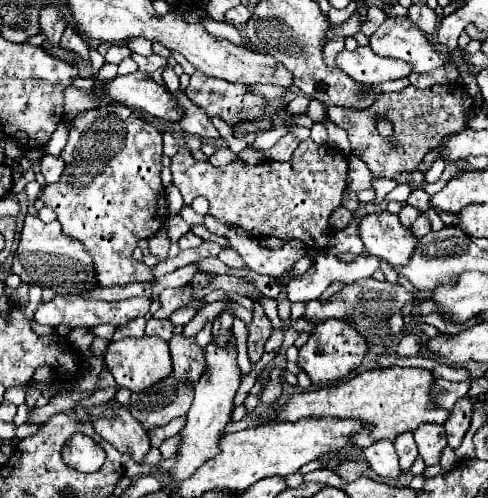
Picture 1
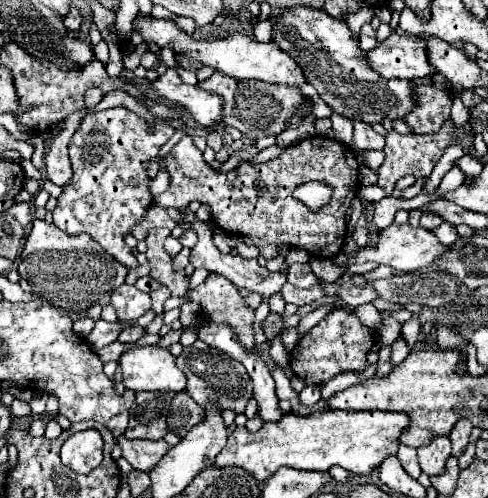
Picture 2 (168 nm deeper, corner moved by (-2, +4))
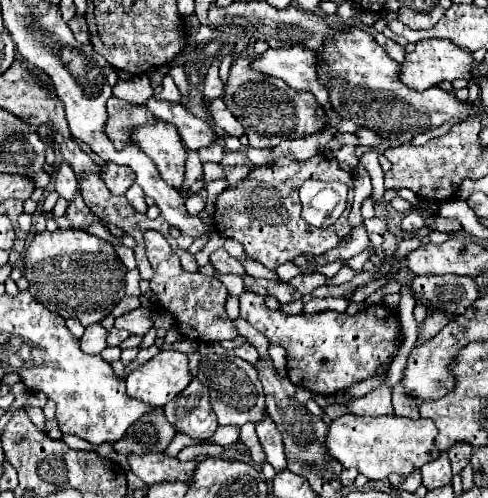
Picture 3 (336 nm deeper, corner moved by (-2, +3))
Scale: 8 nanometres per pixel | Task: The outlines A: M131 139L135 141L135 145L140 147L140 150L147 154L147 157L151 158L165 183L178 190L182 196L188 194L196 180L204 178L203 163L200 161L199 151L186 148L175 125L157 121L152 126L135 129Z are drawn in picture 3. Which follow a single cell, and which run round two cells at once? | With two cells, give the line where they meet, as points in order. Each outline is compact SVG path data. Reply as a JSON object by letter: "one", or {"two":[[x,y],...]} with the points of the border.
{"A":{"two":[[188,149],[183,171],[183,182],[180,186],[181,192]]}}

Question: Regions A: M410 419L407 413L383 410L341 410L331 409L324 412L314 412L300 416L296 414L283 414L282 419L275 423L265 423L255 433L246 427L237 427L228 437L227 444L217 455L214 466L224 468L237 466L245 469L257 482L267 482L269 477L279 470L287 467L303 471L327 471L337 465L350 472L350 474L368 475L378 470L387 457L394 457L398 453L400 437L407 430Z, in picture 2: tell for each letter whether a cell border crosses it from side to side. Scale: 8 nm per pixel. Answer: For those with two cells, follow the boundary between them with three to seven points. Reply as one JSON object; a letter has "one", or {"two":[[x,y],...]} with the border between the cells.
{"A":"one"}

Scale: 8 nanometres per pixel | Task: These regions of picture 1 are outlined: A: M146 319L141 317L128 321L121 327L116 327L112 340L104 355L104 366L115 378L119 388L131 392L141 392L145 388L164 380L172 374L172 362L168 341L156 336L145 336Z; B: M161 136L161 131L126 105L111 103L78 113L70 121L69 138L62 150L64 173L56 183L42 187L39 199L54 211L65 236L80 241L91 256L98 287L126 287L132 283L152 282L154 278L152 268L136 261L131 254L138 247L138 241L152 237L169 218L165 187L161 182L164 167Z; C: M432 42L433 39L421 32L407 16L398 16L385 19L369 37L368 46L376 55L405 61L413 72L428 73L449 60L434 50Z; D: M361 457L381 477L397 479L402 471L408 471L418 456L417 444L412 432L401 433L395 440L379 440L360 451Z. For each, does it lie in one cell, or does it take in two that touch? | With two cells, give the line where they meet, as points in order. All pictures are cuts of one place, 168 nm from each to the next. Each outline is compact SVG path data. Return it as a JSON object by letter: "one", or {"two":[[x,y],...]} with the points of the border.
{"A":{"two":[[144,336],[127,336],[119,340],[111,340]]},"B":"one","C":"one","D":{"two":[[394,442],[393,445],[399,467],[402,470]]}}

